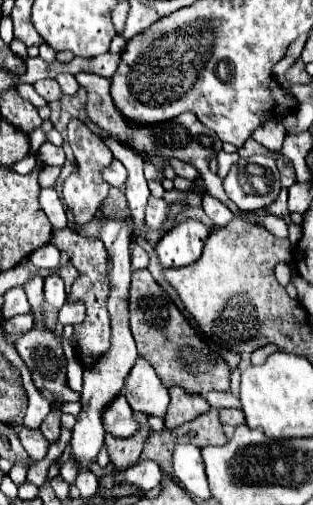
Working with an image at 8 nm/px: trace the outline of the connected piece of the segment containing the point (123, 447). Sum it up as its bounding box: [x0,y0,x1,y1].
[106,413,150,473]

